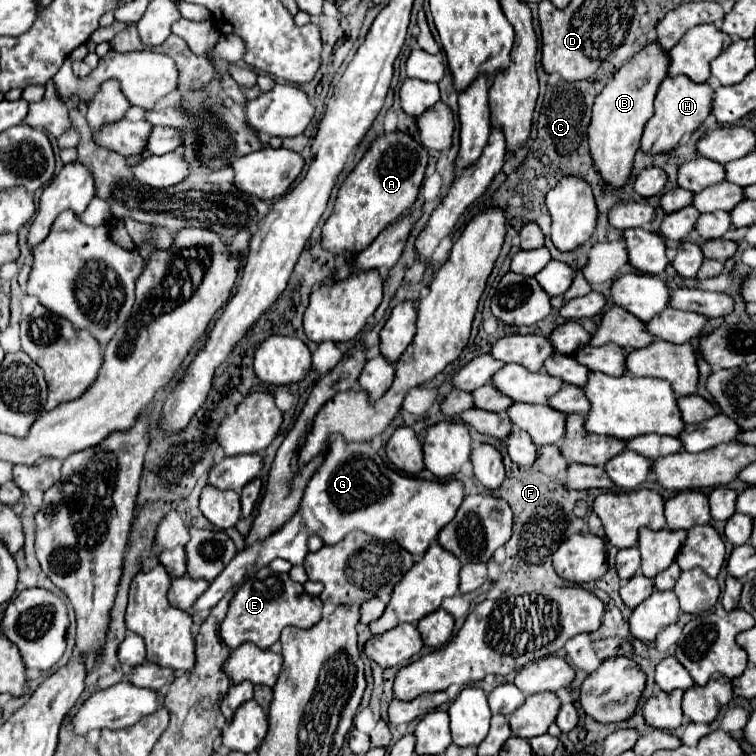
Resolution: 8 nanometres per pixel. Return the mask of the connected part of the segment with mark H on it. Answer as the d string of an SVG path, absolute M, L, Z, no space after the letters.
M668 76L658 88L658 94L654 100L654 116L644 126L640 150L644 154L672 152L684 134L692 134L708 118L710 106L712 106L712 92L714 90L706 82L696 84L696 82L688 80L686 76L674 76L674 78Z

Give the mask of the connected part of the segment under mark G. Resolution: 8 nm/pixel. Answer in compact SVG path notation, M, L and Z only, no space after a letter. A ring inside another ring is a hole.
M336 436L330 444L324 464L308 482L296 516L268 540L238 552L232 562L210 582L208 590L198 596L190 610L210 610L232 586L242 584L260 566L270 564L274 558L302 564L306 556L306 540L312 534L318 534L324 544L336 544L350 530L364 530L380 540L398 542L414 556L422 556L432 540L436 540L438 532L454 518L462 500L464 484L460 480L422 480L404 476L384 466L368 442L346 444L342 436Z

